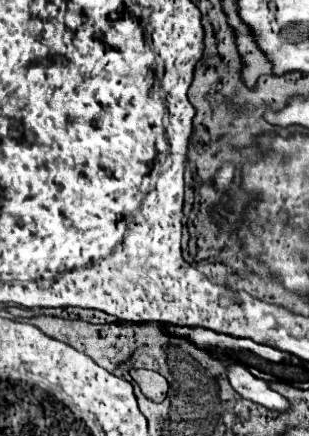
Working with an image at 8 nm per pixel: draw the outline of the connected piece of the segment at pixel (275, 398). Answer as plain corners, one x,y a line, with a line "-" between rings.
228,364
226,376
230,380
230,386
246,400
252,400
264,408
280,410
284,412
288,408
288,400
282,398
278,392
268,388
268,384
260,378
254,378
244,366
240,364

